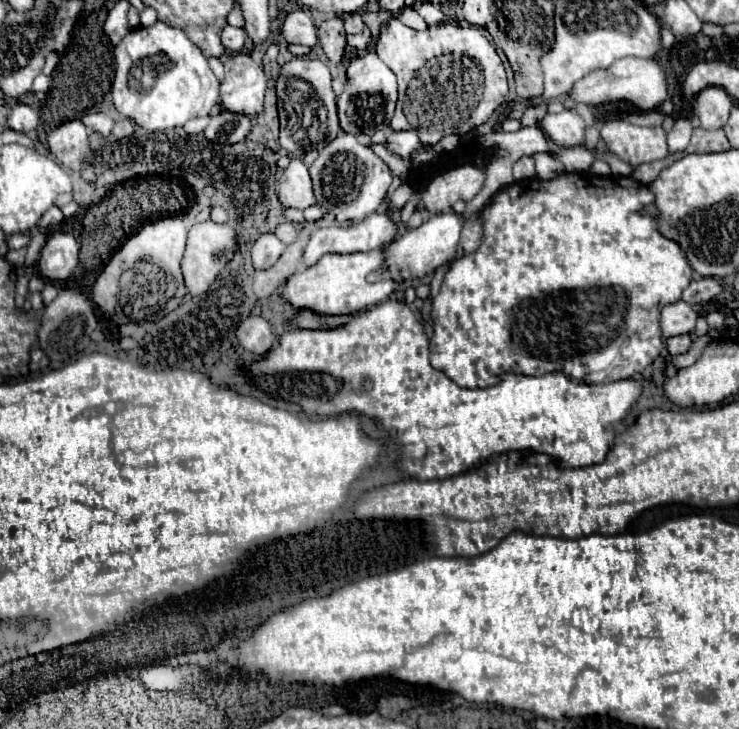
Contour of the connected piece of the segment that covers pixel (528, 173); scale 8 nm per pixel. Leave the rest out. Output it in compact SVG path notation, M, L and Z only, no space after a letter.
M520 157L514 163L514 181L526 181L534 177L534 159L532 157Z

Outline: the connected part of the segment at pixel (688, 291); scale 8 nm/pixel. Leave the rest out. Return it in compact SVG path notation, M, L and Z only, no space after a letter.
M700 277L700 279L692 279L690 285L684 289L682 299L690 305L694 303L708 303L712 299L716 299L722 293L722 285L718 279L714 277Z

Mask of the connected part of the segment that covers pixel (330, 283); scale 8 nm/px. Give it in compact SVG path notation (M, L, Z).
M374 249L370 253L350 253L350 255L324 255L316 265L296 273L288 279L284 289L284 299L296 309L312 309L322 315L352 315L364 311L372 305L382 303L392 293L402 289L402 281L382 279L368 283L368 275L382 269L386 261L386 249Z

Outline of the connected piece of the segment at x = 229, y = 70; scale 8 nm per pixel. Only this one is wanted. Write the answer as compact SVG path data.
M248 53L224 57L224 79L220 81L222 105L234 113L258 115L262 113L266 77L260 65Z

